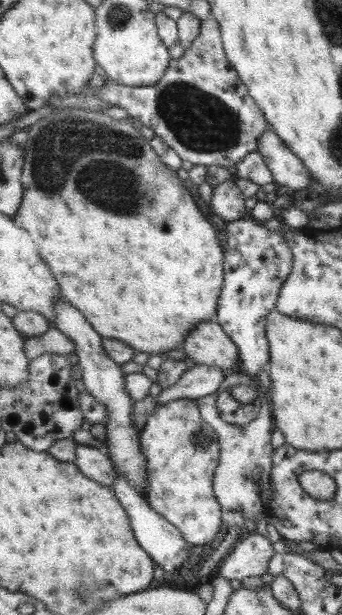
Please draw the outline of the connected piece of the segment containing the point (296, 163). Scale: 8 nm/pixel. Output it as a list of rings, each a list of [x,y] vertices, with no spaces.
[[[270,128],[258,137],[255,151],[264,159],[277,186],[286,185],[295,191],[307,190],[314,181],[302,160]]]

